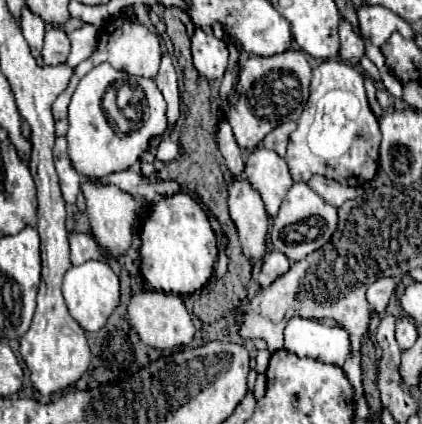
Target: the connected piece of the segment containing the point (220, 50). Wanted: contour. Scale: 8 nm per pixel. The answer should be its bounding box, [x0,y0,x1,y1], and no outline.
[192,29,228,81]

